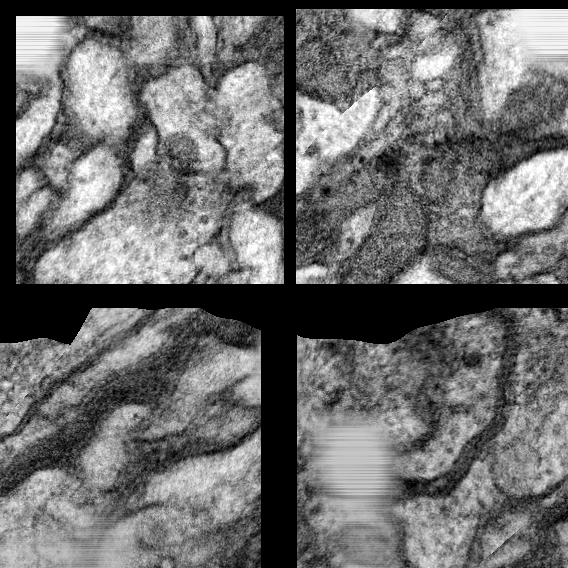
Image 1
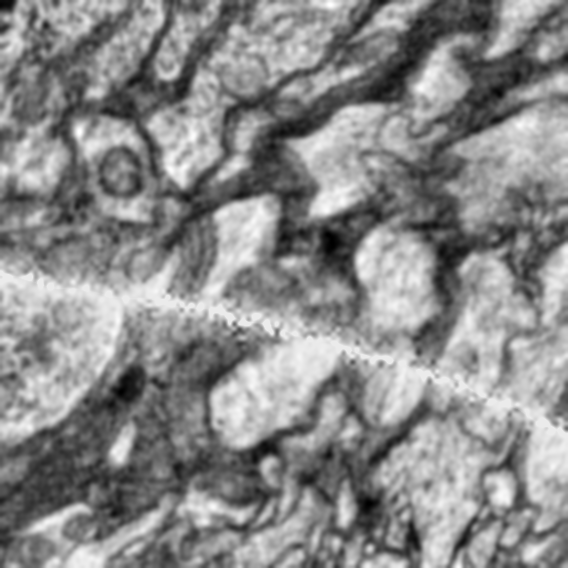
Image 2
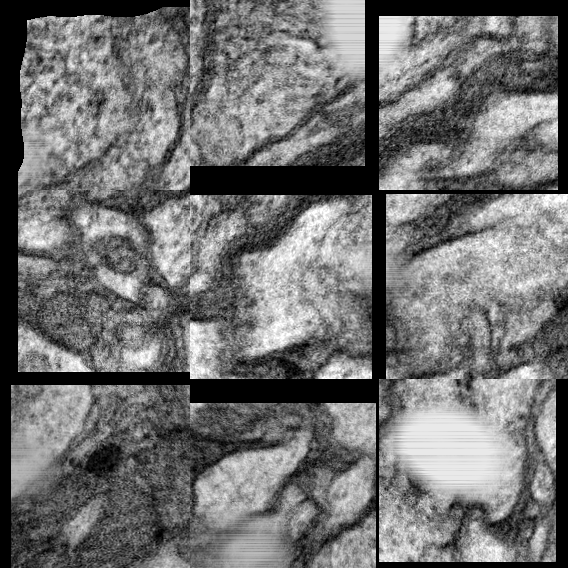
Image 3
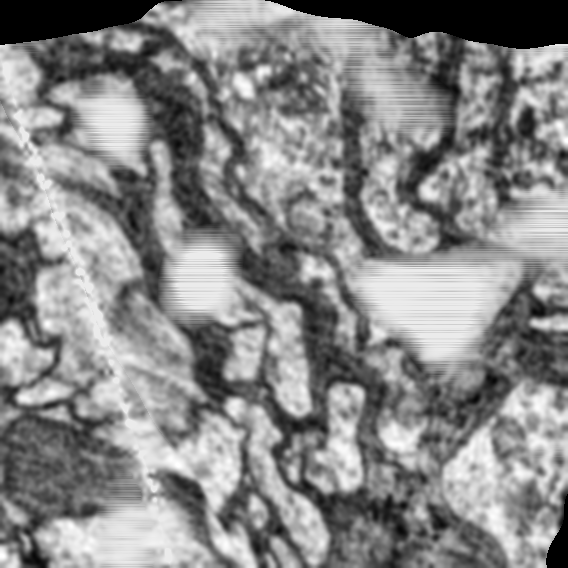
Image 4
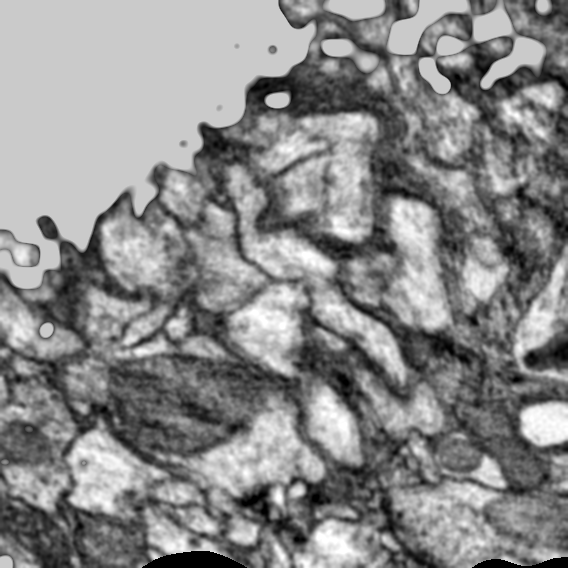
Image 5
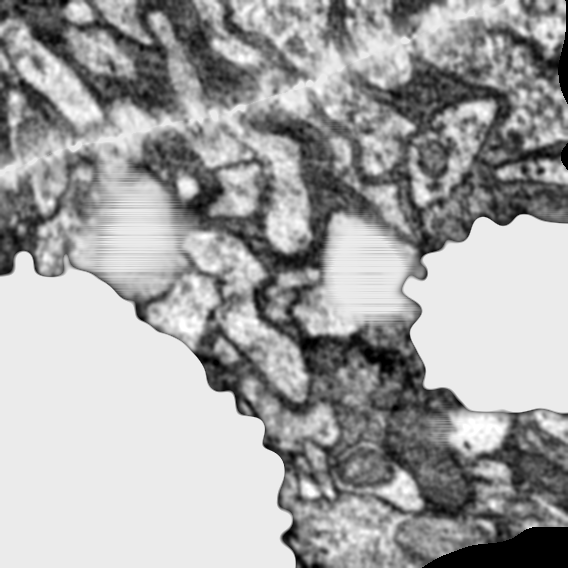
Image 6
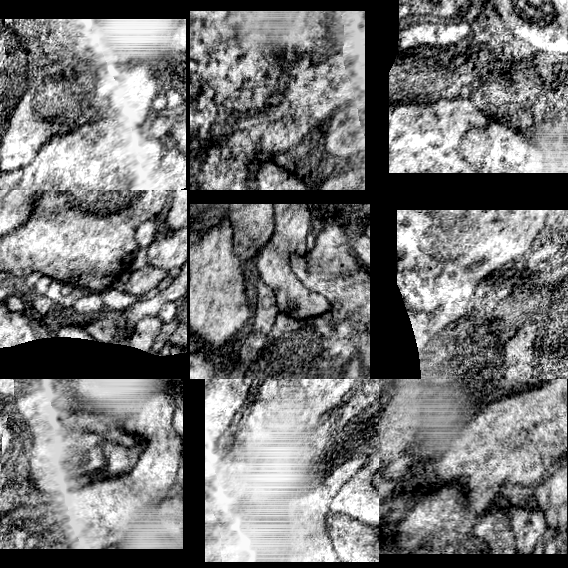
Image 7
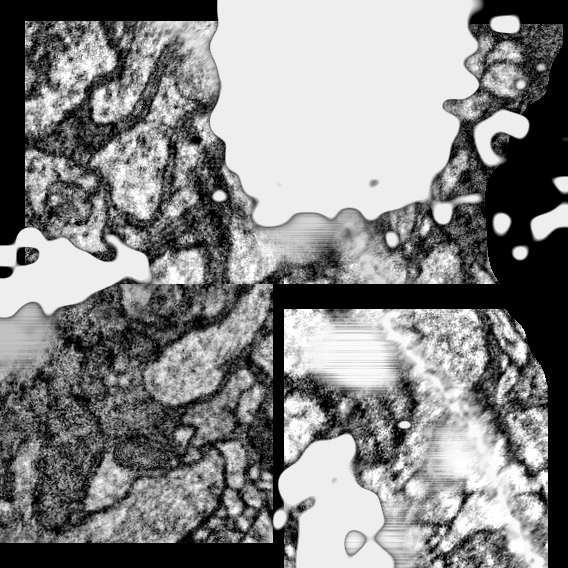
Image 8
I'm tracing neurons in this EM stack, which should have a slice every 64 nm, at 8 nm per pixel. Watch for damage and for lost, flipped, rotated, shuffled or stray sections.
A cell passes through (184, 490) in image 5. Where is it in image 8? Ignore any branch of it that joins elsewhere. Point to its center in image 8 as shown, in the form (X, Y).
(443, 503)

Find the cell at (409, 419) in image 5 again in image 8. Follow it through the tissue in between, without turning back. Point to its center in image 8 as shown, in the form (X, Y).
(213, 417)

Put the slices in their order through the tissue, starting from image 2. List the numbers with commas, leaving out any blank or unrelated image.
2, 3, 1, 8, 7, 4, 6, 5

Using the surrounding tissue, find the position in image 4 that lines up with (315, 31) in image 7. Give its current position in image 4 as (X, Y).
(451, 123)

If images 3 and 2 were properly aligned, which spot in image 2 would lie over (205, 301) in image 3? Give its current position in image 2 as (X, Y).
(248, 178)

